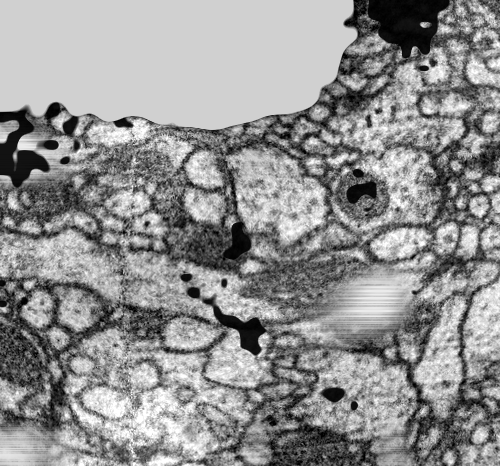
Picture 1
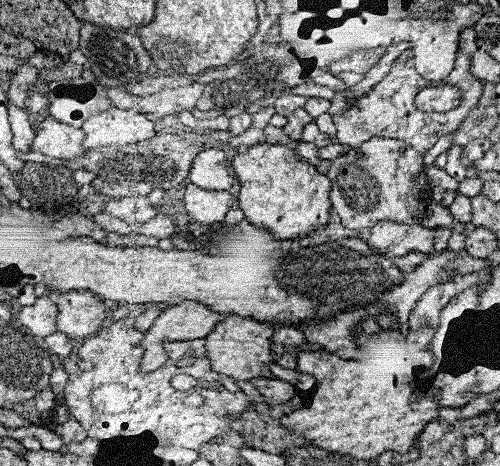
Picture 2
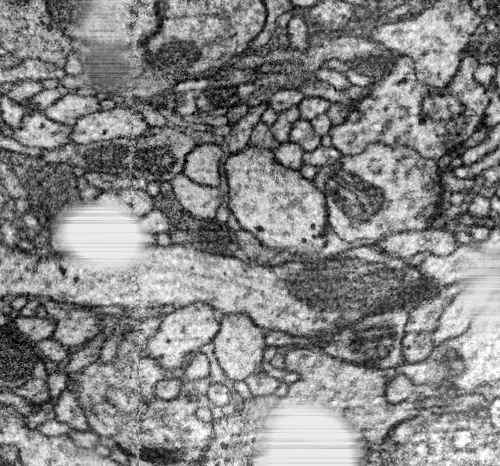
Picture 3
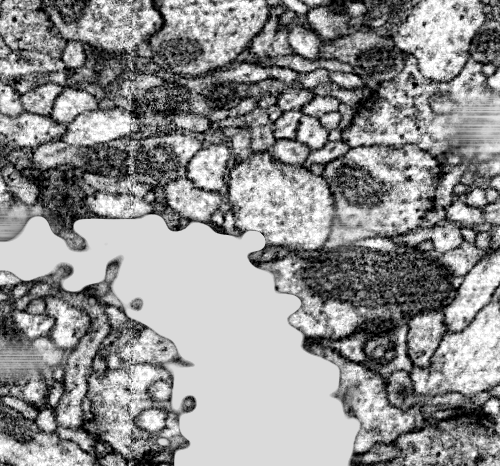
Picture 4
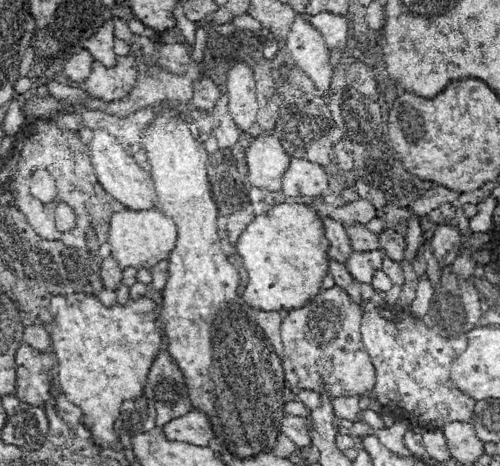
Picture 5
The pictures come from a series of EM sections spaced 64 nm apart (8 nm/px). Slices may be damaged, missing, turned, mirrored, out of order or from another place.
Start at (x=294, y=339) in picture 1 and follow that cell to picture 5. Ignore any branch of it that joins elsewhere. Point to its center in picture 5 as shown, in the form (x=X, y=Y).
(x=158, y=275)

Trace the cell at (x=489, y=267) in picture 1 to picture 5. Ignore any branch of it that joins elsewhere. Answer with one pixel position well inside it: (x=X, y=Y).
(x=194, y=428)

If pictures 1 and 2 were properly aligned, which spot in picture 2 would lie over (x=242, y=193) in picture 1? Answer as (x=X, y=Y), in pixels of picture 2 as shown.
(x=248, y=190)

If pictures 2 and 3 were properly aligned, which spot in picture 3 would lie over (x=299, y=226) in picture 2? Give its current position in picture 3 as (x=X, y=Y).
(x=292, y=235)

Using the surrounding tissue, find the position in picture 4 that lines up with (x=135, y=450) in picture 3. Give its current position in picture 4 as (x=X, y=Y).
(x=127, y=456)

